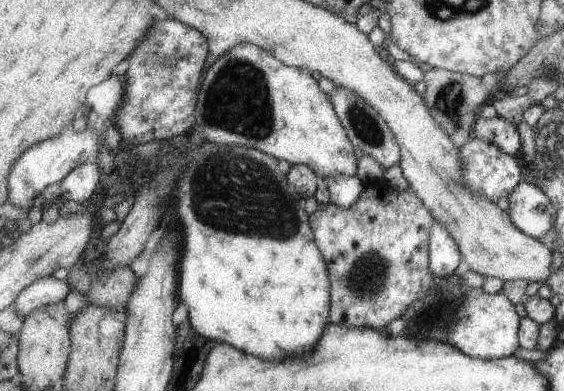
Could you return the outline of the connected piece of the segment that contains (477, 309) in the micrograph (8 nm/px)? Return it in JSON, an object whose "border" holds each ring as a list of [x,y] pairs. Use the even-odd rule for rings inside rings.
{"border":[[[481,287],[471,289],[457,307],[455,317],[448,327],[445,342],[467,356],[503,358],[512,355],[519,347],[517,327],[520,325],[520,318],[514,310],[514,303],[502,290],[490,294],[485,293]]]}

